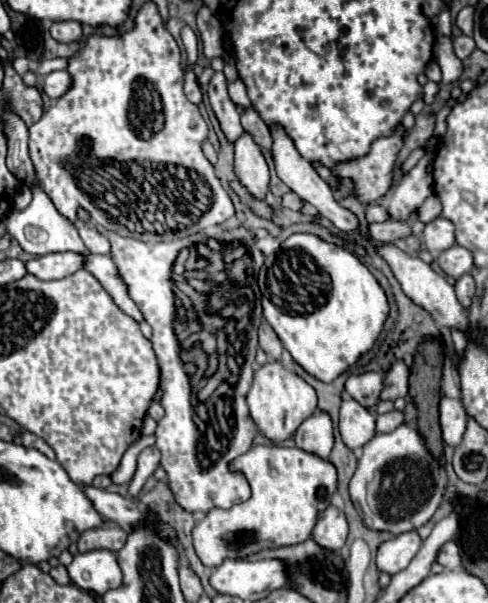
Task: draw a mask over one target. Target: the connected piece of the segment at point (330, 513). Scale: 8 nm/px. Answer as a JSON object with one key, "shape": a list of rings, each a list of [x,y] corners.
{"shape":[[[328,507],[322,515],[318,515],[318,523],[312,531],[312,539],[320,547],[328,551],[338,551],[346,543],[346,535],[348,535],[346,517],[336,507]]]}

